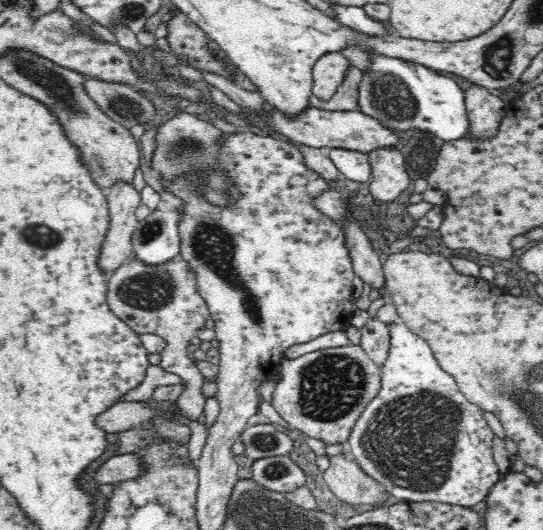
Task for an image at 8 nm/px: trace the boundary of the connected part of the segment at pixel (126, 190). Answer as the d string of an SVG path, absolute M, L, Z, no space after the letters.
M119 182L106 193L109 211L108 229L98 252L97 264L105 276L132 258L131 235L138 223L135 209L142 204L131 184Z

